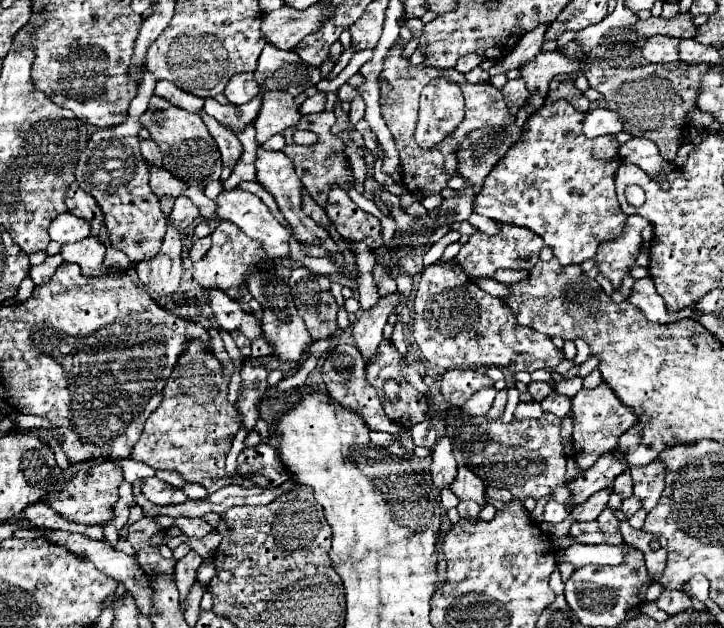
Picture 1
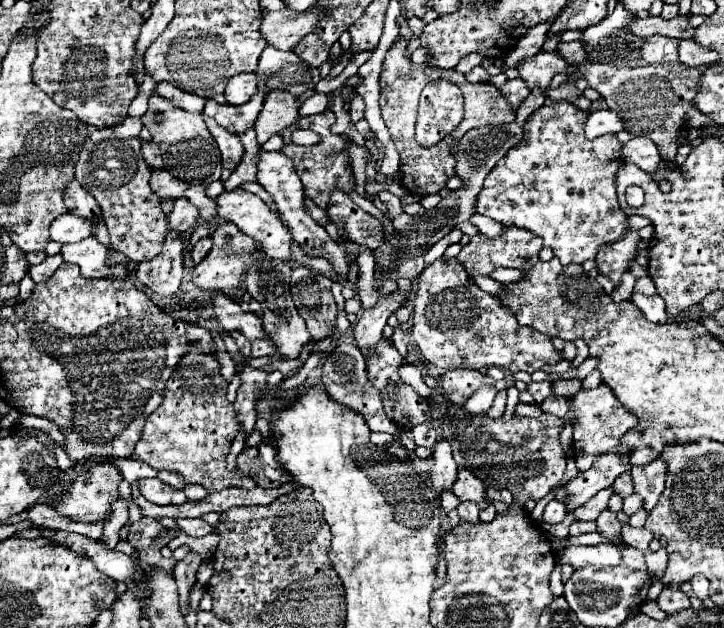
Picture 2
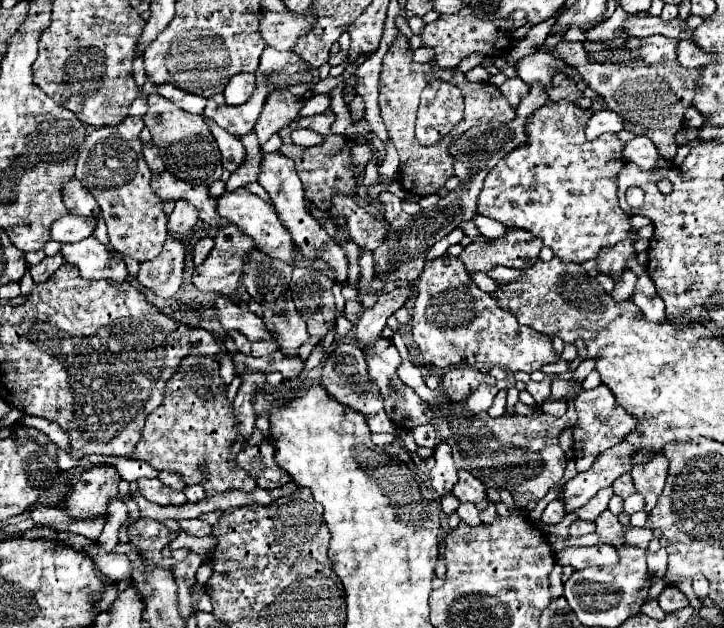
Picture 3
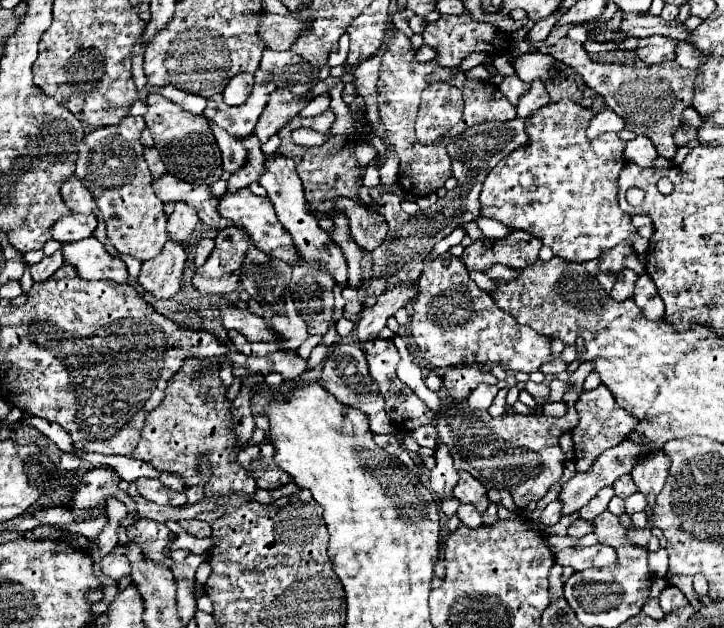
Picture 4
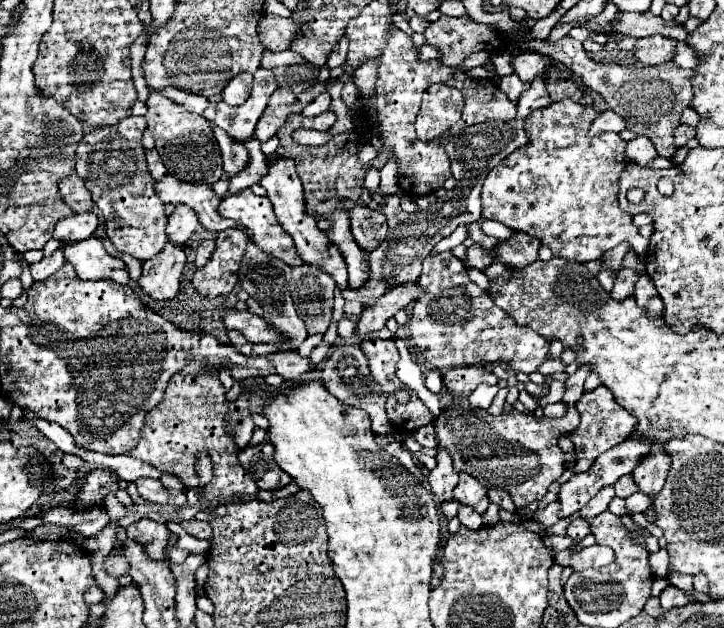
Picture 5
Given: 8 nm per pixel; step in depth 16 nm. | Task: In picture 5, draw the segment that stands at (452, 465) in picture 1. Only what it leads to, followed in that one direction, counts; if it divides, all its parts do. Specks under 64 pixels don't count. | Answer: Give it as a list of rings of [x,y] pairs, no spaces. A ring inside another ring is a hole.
[[[438,448],[438,454],[436,454],[436,468],[430,472],[428,476],[428,482],[430,482],[430,488],[432,492],[436,494],[436,498],[440,502],[444,500],[450,500],[452,498],[452,490],[454,486],[458,484],[458,472],[454,470],[452,466],[452,458],[448,454],[446,448]]]

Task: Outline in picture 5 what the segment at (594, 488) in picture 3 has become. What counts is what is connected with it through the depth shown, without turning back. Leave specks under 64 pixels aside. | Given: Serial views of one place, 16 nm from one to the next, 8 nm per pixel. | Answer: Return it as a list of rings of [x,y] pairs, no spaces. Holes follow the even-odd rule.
[[[624,440],[622,444],[618,444],[616,448],[610,448],[608,452],[600,454],[598,460],[592,464],[592,468],[588,472],[582,474],[574,474],[566,484],[562,484],[562,490],[558,494],[558,502],[562,506],[560,510],[560,518],[570,516],[574,512],[578,512],[582,506],[588,504],[588,500],[592,496],[596,496],[596,492],[604,486],[612,486],[620,476],[630,474],[632,468],[640,462],[640,458],[644,458],[650,452],[650,444],[648,442],[636,442],[636,440]]]

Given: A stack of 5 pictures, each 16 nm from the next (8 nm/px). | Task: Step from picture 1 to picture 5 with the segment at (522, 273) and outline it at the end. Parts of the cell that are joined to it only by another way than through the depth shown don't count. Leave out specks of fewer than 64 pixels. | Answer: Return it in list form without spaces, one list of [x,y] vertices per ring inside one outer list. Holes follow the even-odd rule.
[[[497,262],[492,265],[490,265],[486,270],[483,272],[489,277],[489,278],[496,278],[496,277],[505,277],[510,278],[514,273],[513,271],[504,266],[500,265],[501,263]]]

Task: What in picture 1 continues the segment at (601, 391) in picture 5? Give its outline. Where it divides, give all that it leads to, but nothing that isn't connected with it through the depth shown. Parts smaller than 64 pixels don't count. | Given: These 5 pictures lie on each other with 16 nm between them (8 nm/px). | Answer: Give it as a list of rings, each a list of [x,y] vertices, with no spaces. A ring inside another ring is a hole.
[[[602,382],[594,390],[582,388],[574,398],[572,398],[572,414],[574,414],[574,460],[580,468],[590,468],[598,456],[604,456],[612,452],[612,448],[618,442],[618,436],[626,432],[630,426],[636,424],[638,416],[632,408],[624,406],[614,390]]]

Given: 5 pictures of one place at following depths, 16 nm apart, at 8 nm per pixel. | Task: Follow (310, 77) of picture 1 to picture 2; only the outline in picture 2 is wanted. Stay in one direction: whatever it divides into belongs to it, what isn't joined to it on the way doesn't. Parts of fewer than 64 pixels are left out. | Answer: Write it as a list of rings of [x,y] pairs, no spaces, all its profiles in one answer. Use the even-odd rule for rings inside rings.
[[[268,44],[260,56],[256,78],[264,78],[264,82],[272,90],[284,88],[286,92],[300,96],[302,92],[314,88],[320,82],[320,70],[304,64],[304,60],[300,60],[300,56],[296,56],[292,50],[282,52],[270,48]]]

